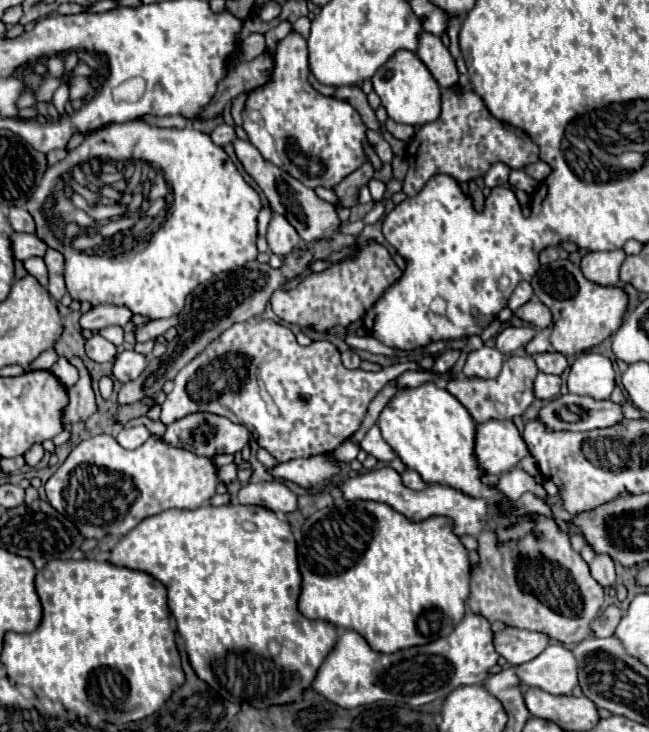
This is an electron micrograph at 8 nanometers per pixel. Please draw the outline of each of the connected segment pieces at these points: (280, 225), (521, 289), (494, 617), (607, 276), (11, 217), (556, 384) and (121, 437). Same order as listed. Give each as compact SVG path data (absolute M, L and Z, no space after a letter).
M272 215L266 239L268 239L270 251L276 253L276 255L280 255L280 257L288 255L288 251L292 251L292 247L296 247L300 243L300 235L284 219L284 215Z
M520 281L520 283L516 285L510 301L508 301L508 307L510 307L512 311L516 311L516 307L528 303L530 299L532 299L532 287L530 287L530 283L528 283L528 281Z
M536 515L534 529L522 539L498 543L492 529L478 537L480 565L472 569L470 611L488 621L540 631L564 645L576 645L592 637L592 621L604 603L604 589L592 579L588 563L570 547L570 535L554 519Z
M622 249L586 253L582 257L580 269L582 269L584 277L594 281L594 283L616 285L618 283L618 271L620 271L620 265L624 259L626 259L626 253Z
M12 207L10 213L8 213L8 221L10 221L12 229L18 231L18 233L34 233L34 229L36 229L34 227L34 219L26 209Z
M538 373L534 379L534 397L538 399L554 399L560 393L560 383L562 379L558 375L548 375L548 373Z
M144 425L138 427L130 427L130 429L122 429L116 437L116 441L124 447L124 449L136 449L140 447L146 439L150 437L150 431Z

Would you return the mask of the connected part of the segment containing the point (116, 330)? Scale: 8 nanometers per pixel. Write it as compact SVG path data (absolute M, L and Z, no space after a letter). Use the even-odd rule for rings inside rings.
M120 326L106 327L106 329L102 331L102 335L115 346L119 346L124 342L124 330Z

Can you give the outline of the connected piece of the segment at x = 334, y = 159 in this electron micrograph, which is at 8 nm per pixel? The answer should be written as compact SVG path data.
M290 31L282 41L278 41L276 51L272 53L274 67L270 81L264 85L252 89L248 93L242 117L244 117L244 131L248 133L250 143L264 155L264 159L276 163L278 167L284 167L292 177L296 177L300 183L306 187L326 187L332 189L336 183L340 183L344 177L354 173L358 167L368 161L364 153L364 143L366 143L366 125L362 123L358 111L342 99L336 97L324 97L320 95L310 83L308 83L308 47L306 39Z

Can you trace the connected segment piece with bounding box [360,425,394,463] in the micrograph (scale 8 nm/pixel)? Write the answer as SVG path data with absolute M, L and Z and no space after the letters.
M374 425L374 427L366 433L366 437L364 437L364 441L360 443L360 447L362 447L368 455L376 457L378 461L386 461L386 463L388 463L388 461L394 459L394 451L392 451L392 447L382 439L378 425Z

